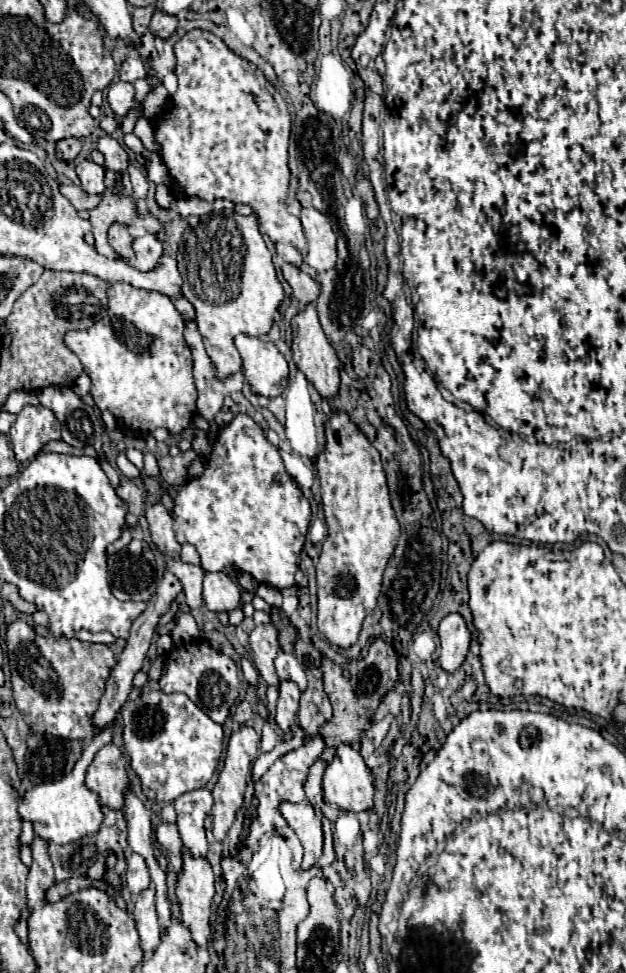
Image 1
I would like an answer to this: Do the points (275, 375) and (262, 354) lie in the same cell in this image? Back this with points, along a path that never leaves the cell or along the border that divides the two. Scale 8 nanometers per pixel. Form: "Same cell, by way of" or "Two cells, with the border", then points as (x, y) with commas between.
Same cell, by way of (265, 365)

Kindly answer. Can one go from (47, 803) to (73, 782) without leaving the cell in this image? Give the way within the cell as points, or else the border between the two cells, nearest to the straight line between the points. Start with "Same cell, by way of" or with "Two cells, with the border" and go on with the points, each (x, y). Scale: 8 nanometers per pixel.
Same cell, by way of (59, 789)

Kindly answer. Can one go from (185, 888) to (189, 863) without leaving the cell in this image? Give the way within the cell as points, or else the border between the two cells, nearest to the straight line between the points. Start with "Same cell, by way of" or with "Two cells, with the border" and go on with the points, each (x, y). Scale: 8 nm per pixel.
Same cell, by way of (187, 876)

